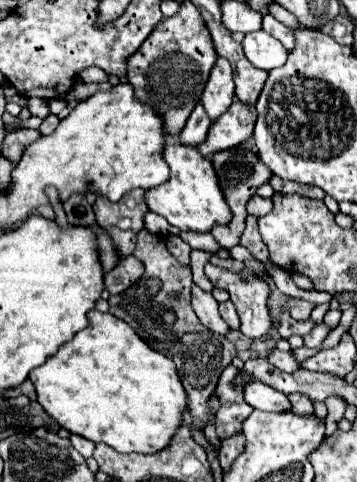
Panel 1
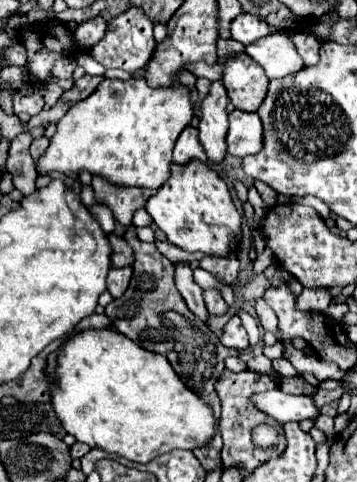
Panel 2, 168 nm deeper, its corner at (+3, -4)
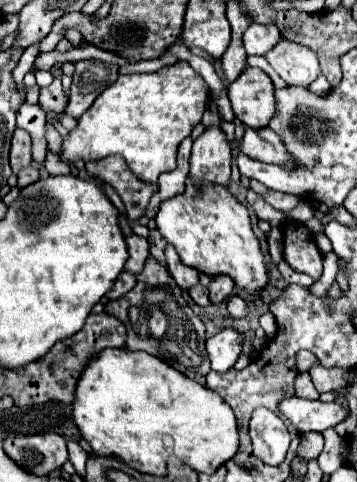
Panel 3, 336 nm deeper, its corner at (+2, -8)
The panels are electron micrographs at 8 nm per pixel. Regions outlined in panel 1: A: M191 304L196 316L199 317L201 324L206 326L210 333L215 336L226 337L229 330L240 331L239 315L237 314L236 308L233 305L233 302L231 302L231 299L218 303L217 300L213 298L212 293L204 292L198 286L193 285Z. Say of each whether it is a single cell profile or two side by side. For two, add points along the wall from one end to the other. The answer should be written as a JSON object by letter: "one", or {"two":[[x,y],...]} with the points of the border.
{"A":{"two":[[219,303],[219,315],[231,329]]}}

